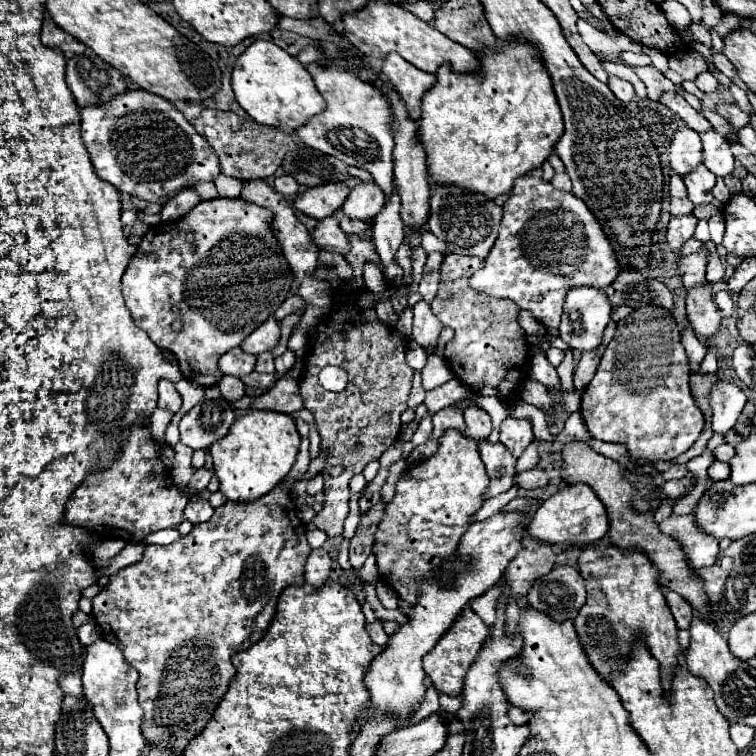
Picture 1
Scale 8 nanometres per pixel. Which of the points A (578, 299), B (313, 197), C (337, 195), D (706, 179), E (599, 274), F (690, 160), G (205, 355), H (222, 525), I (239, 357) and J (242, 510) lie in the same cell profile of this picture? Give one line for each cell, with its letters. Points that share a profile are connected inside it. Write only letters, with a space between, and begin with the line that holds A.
A
B C
D
E
F
G
H J
I

